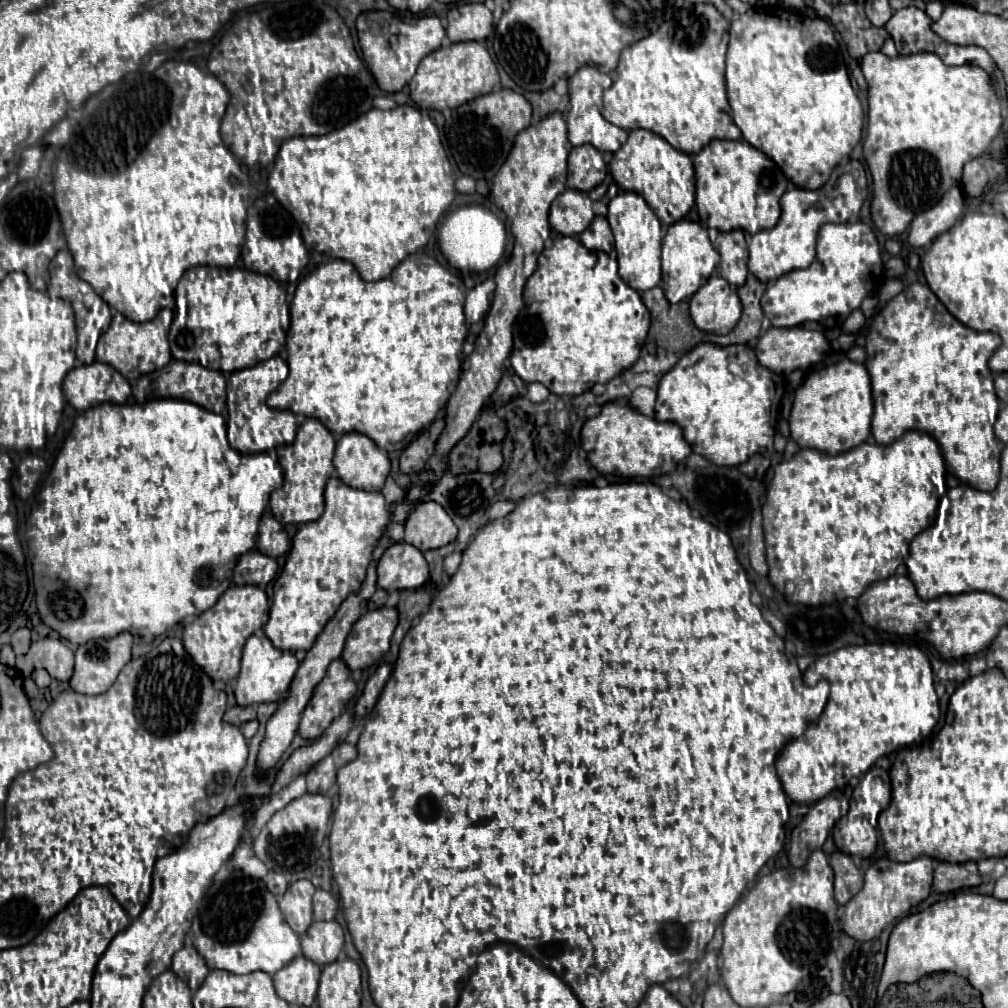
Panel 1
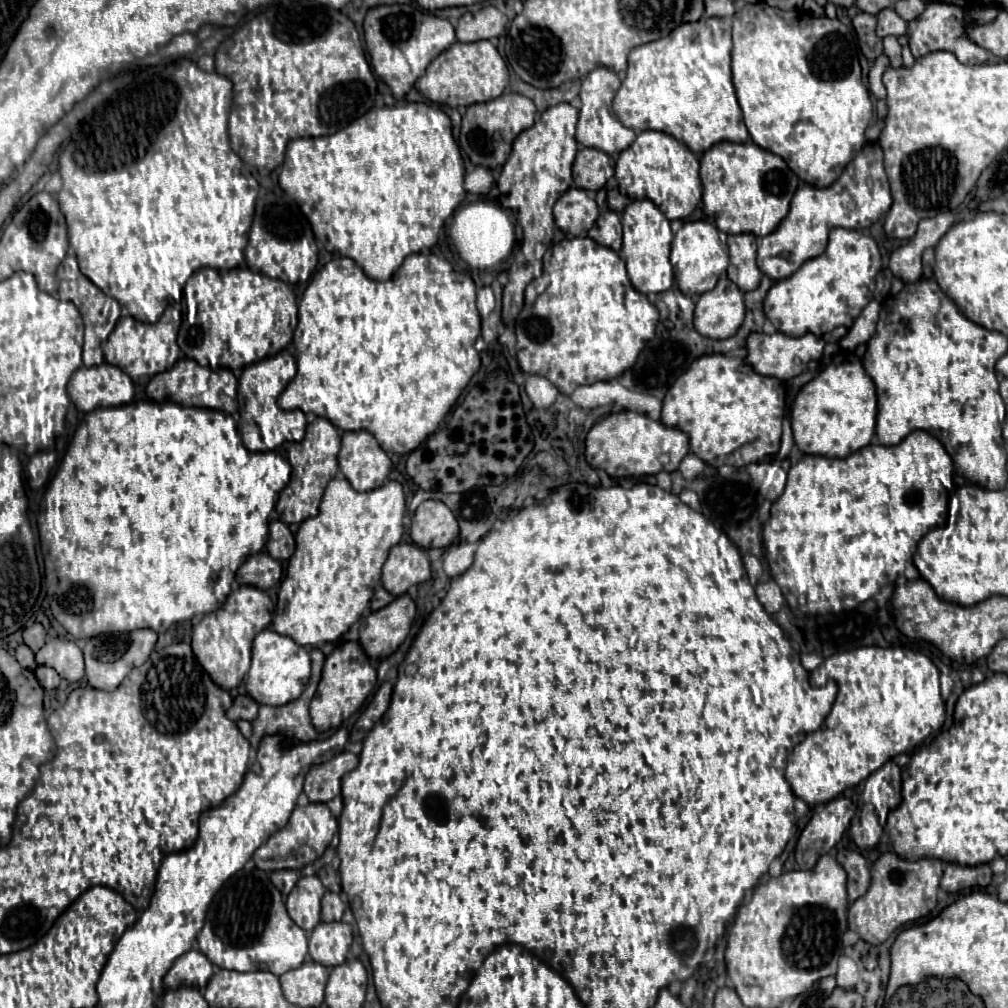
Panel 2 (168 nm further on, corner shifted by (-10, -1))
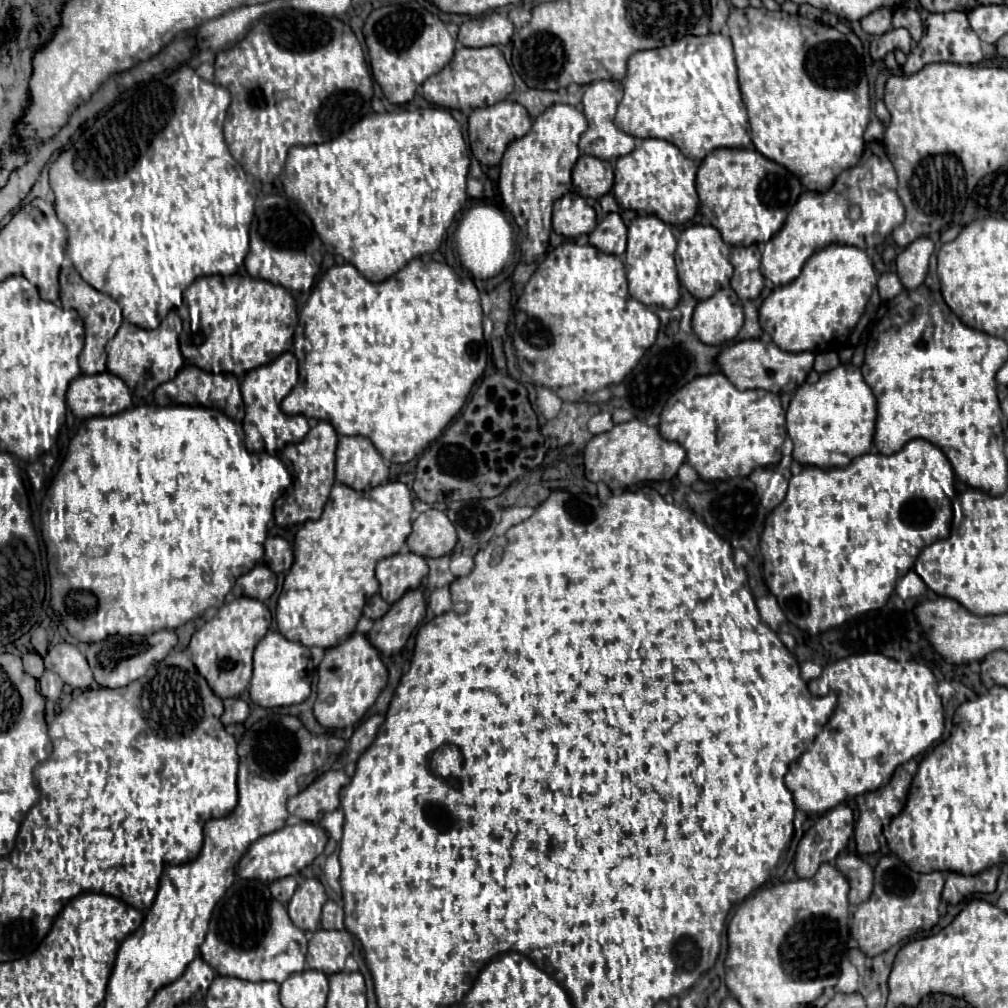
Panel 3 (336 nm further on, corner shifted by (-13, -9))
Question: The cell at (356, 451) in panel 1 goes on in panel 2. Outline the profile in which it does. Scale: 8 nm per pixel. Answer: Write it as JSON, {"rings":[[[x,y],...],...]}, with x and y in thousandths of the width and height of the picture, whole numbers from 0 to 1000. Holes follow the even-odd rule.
{"rings":[[[363,427],[343,429],[339,433],[339,446],[335,450],[335,458],[337,468],[355,488],[379,482],[389,464],[389,456],[375,442],[373,435]]]}

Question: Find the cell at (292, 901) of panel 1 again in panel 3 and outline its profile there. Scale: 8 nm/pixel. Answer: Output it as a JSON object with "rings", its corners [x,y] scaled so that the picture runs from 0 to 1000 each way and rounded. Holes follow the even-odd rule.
{"rings":[[[303,871],[297,875],[285,903],[291,917],[303,925],[313,925],[318,913],[318,901],[324,895],[320,877],[314,871]]]}

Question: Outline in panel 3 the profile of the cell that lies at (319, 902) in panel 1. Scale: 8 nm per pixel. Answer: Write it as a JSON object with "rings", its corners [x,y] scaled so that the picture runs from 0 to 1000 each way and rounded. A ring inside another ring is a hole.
{"rings":[[[326,893],[326,895],[320,899],[318,921],[322,921],[322,923],[338,923],[338,921],[340,921],[340,901]]]}

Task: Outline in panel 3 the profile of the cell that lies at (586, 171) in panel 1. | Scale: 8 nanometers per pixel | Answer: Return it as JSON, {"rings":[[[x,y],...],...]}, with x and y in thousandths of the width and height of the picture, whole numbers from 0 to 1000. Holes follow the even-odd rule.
{"rings":[[[576,153],[568,165],[568,188],[578,196],[596,196],[608,187],[608,165],[590,155]]]}

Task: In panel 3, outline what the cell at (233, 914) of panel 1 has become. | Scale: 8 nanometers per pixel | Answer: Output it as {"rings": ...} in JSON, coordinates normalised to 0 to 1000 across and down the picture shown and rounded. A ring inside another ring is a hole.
{"rings":[[[233,873],[221,891],[215,895],[207,925],[199,937],[199,948],[219,968],[231,968],[239,972],[259,974],[269,972],[279,976],[303,958],[305,929],[291,919],[283,899],[275,895],[267,879],[255,873]]]}

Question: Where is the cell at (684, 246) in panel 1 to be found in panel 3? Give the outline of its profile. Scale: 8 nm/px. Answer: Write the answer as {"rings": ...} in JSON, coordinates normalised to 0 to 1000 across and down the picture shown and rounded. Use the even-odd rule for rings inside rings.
{"rings":[[[689,222],[689,224],[680,226],[674,234],[674,240],[672,240],[670,260],[672,260],[672,270],[674,270],[676,282],[691,298],[699,298],[699,296],[707,294],[713,286],[721,284],[727,274],[727,264],[723,260],[723,244],[715,238],[713,228],[707,224]]]}

